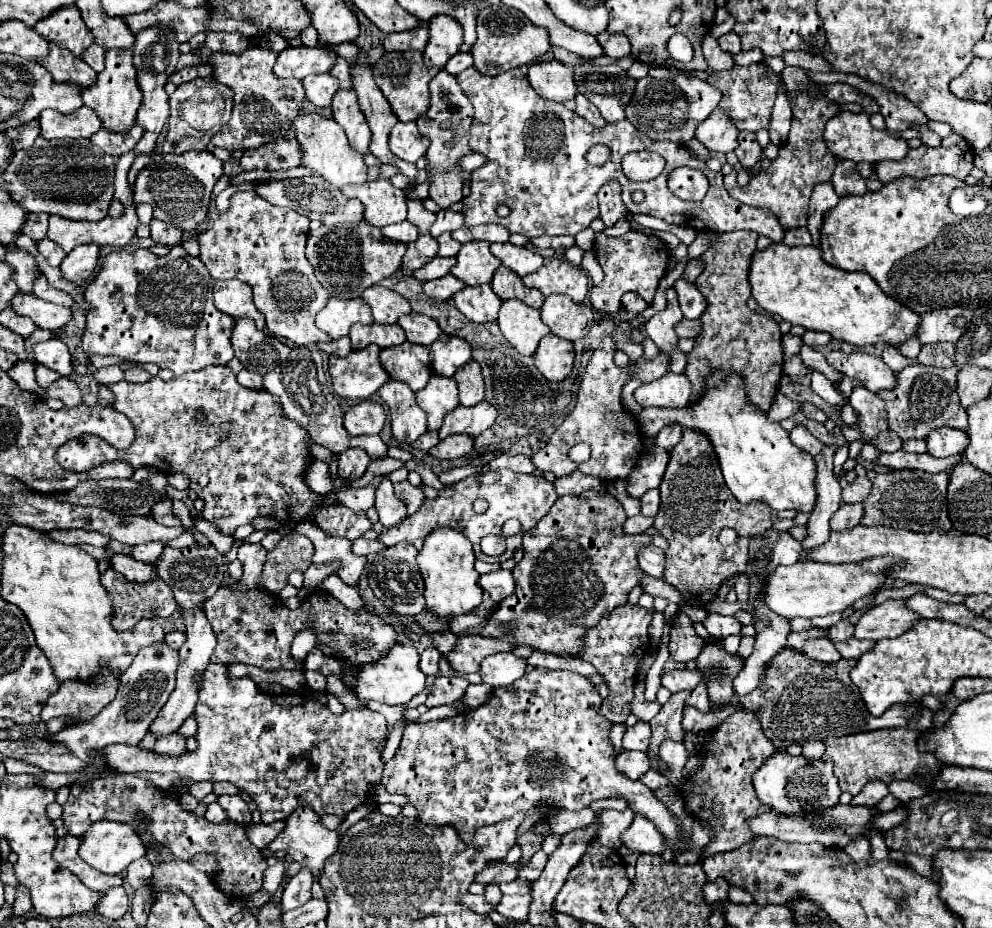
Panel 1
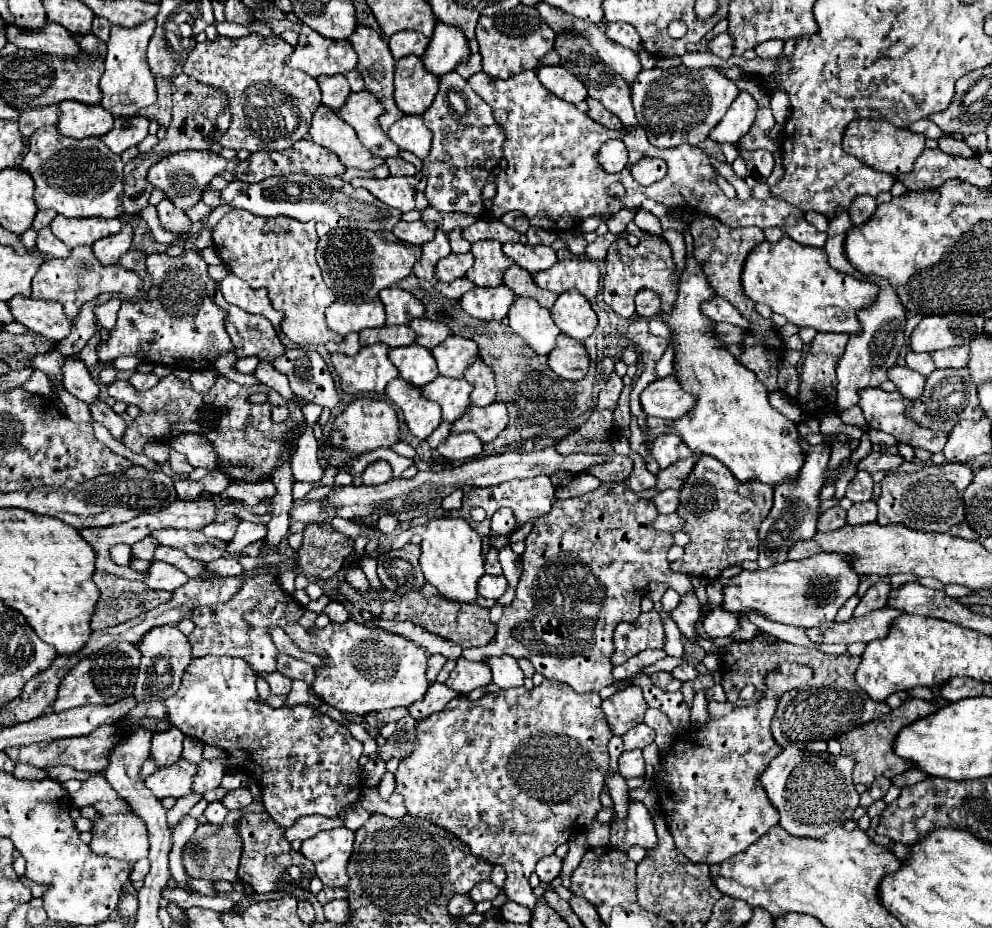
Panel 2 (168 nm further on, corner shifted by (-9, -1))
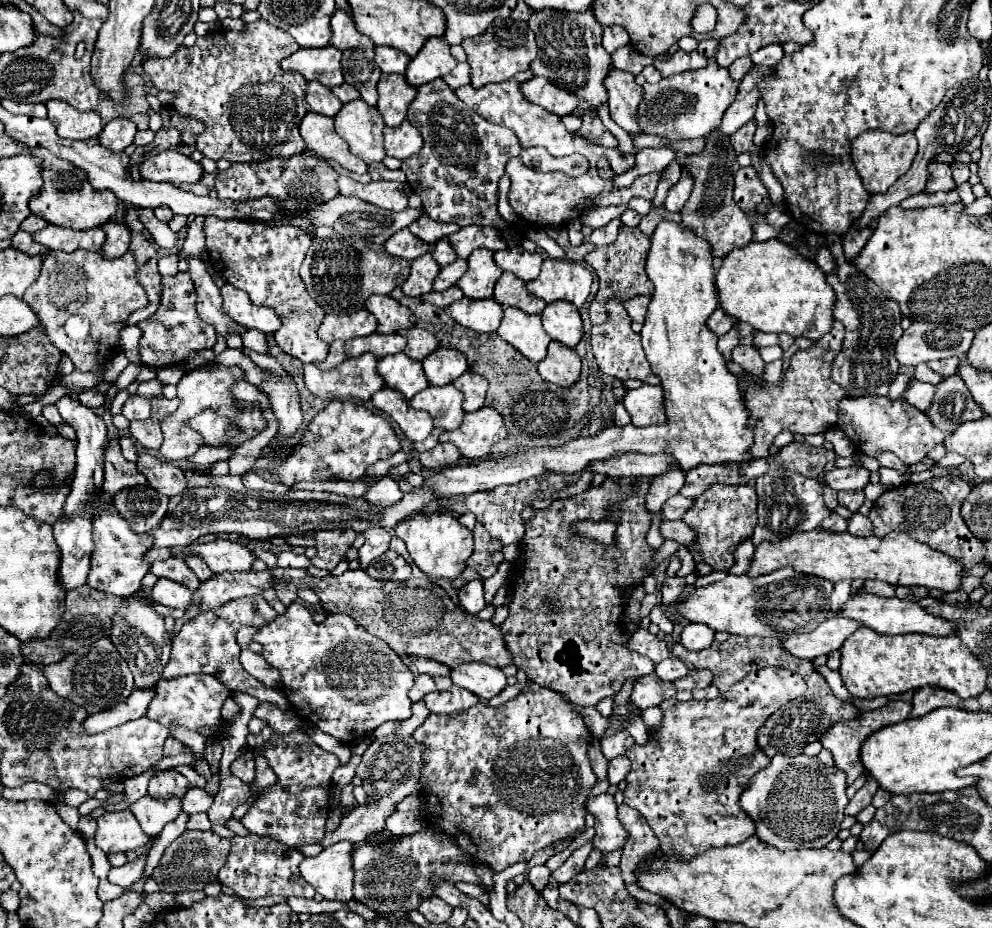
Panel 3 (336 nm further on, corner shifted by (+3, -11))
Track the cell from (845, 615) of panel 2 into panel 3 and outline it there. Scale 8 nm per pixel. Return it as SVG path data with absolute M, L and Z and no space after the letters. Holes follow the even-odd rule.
M840 581L834 585L834 593L830 597L830 611L832 615L836 615L836 611L840 611L840 607L852 597L850 593L850 581Z

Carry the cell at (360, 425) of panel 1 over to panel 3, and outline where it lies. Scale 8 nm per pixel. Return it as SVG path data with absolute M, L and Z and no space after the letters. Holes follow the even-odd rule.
M332 401L312 419L294 453L280 463L276 475L284 485L298 481L326 481L334 475L344 481L354 481L364 475L368 465L390 459L396 451L400 451L400 441L384 417L354 401Z

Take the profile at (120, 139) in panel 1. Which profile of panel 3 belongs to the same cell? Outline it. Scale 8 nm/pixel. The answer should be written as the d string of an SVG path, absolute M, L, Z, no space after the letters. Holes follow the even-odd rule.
M114 119L108 125L104 125L100 133L100 145L108 147L110 151L124 151L136 135L138 129L130 119Z

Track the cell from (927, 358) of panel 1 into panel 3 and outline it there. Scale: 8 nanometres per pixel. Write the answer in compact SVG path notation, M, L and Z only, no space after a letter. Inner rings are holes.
M950 357L950 359L944 359L944 361L930 361L928 367L934 373L942 375L942 377L950 377L950 375L958 373L958 359L956 357Z

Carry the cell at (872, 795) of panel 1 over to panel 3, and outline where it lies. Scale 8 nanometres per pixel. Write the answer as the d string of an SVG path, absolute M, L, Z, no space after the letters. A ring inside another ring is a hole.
M868 779L866 785L850 799L850 803L846 807L846 815L856 817L864 807L868 807L872 803L872 797L876 791L878 791L878 783L874 783L874 779Z

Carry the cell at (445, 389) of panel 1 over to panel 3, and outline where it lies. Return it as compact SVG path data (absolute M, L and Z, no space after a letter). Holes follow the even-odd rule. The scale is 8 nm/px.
M454 385L428 387L416 395L414 407L428 411L434 417L436 427L452 431L462 425L462 399L464 395Z

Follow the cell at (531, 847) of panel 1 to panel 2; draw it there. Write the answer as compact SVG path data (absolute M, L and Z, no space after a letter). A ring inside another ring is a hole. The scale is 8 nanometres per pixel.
M544 679L542 685L538 685L530 691L526 687L516 687L516 689L508 689L508 691L500 691L500 693L490 693L490 695L482 697L480 701L456 697L440 713L428 717L426 721L422 721L418 725L416 749L406 761L402 761L398 765L398 771L394 775L396 777L396 791L404 797L404 805L406 805L410 815L432 821L434 825L440 825L442 829L448 829L458 839L462 839L476 857L486 859L492 865L502 865L506 869L506 885L504 885L506 897L510 901L526 905L530 911L534 911L536 897L532 895L532 887L528 883L528 877L534 873L536 863L542 857L552 855L556 851L556 847L566 843L574 831L588 827L592 823L592 817L596 817L596 813L602 809L600 791L604 787L604 775L606 775L606 763L608 763L606 751L608 751L608 741L612 737L612 731L608 729L608 723L604 721L604 713L600 709L600 703L602 703L602 699L598 693L582 693L580 695L570 685L558 683L558 681L550 683L548 679Z

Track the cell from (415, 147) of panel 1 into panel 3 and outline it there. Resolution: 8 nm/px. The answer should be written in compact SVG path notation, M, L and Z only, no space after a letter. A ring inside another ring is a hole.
M404 121L398 127L384 127L384 149L388 157L396 157L400 161L412 157L422 147L422 137L410 121Z

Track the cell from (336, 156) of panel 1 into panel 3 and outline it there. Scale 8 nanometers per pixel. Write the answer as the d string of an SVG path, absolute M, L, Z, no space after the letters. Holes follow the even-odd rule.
M308 111L300 123L300 135L308 151L314 151L322 159L334 159L352 173L366 173L366 163L350 153L346 141L336 135L334 119Z

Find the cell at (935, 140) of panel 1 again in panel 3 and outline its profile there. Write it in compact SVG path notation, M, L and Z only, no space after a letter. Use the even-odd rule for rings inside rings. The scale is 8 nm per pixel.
M954 161L950 167L952 167L952 177L954 177L954 181L956 181L958 185L962 185L962 183L968 181L968 177L970 177L970 169L968 169L968 165L964 165L964 163L956 163L956 161Z

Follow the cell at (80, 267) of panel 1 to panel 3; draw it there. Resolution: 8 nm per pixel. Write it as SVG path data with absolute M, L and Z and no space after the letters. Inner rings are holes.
M112 221L104 223L102 229L106 233L106 243L100 249L100 253L106 259L118 259L120 255L124 255L130 245L130 229L124 227L124 223L112 223Z

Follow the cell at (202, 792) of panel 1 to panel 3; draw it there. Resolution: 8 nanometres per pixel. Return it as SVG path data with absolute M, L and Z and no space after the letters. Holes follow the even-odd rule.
M142 851L140 855L136 855L136 859L128 861L120 869L110 869L108 881L116 883L120 887L130 887L134 881L140 879L140 875L144 873L144 867L146 867L146 851Z

